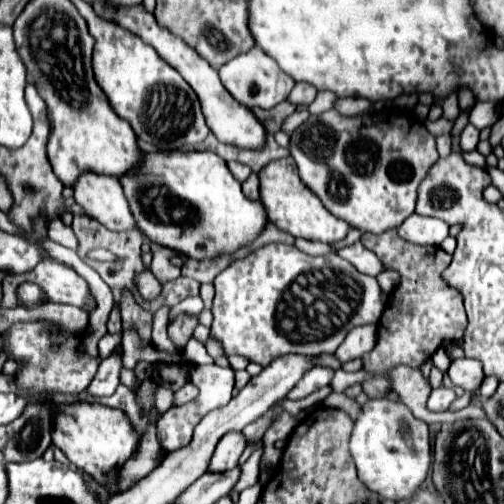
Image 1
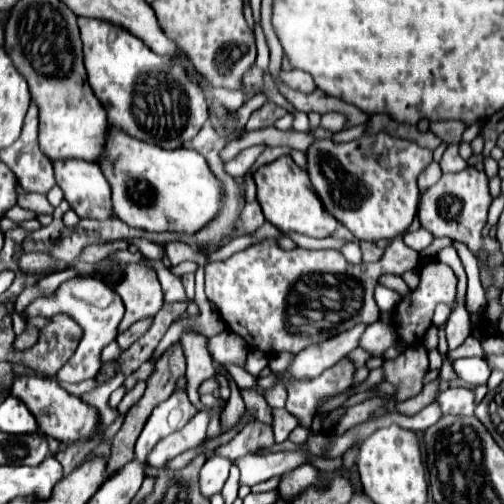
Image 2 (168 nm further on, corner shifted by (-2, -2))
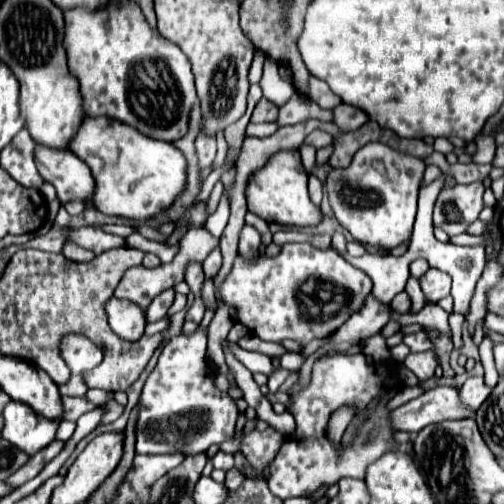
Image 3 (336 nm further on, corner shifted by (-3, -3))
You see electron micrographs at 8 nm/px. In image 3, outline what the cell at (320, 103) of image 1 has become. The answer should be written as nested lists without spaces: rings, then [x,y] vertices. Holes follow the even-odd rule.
[[[304,144],[300,148],[300,154],[302,154],[302,162],[304,162],[304,168],[310,172],[312,166],[314,166],[314,160],[316,160],[316,148],[310,146],[310,144]]]

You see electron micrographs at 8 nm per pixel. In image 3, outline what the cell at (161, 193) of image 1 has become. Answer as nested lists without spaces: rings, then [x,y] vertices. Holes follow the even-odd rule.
[[[90,118],[74,136],[70,150],[90,166],[96,178],[94,206],[102,214],[148,220],[168,210],[186,190],[186,158],[170,142],[146,138],[112,118]]]

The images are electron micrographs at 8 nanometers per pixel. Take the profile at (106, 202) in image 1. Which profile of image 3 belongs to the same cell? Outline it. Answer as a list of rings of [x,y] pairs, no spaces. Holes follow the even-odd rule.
[[[36,146],[34,160],[42,178],[56,188],[58,200],[62,204],[78,200],[84,204],[86,210],[94,208],[92,202],[94,188],[96,188],[94,176],[90,168],[74,152]]]

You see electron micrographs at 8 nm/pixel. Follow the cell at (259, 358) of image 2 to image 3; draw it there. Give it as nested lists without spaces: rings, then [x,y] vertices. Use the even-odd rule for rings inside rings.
[[[286,352],[286,354],[280,356],[280,366],[286,368],[286,370],[296,370],[296,368],[302,366],[302,362],[304,362],[304,358],[300,354],[288,354]]]

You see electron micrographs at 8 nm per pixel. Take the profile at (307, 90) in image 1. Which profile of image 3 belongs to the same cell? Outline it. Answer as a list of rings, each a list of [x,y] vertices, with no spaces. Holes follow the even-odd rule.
[[[344,102],[332,110],[332,122],[338,126],[340,132],[358,130],[366,120],[368,120],[368,114],[364,110],[344,104]]]

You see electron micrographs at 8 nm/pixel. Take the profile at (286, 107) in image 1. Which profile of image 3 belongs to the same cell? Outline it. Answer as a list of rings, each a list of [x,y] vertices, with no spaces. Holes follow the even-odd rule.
[[[262,98],[254,108],[252,122],[276,122],[276,118],[278,118],[278,106]]]

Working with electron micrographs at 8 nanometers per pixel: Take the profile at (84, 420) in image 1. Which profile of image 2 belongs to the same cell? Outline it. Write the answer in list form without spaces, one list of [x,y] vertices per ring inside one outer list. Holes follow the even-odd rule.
[[[19,375],[11,383],[11,395],[21,399],[27,405],[27,409],[35,415],[43,435],[49,435],[67,443],[79,443],[81,439],[87,439],[99,431],[97,411],[91,405],[83,403],[79,397],[67,393],[55,379]]]

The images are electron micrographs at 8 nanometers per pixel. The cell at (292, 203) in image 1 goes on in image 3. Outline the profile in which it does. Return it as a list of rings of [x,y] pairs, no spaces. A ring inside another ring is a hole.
[[[282,150],[270,158],[268,166],[258,170],[254,178],[250,178],[250,188],[246,190],[248,198],[248,210],[264,218],[268,224],[276,222],[282,226],[298,226],[298,228],[310,228],[322,222],[320,206],[312,204],[308,196],[308,174],[302,166],[300,152],[296,150]]]

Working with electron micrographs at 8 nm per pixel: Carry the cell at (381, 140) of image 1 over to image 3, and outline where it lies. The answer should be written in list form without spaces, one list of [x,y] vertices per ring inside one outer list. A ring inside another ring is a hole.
[[[382,142],[366,144],[354,154],[348,168],[330,168],[328,172],[326,192],[336,220],[360,244],[394,248],[410,240],[424,170],[422,158],[398,152]]]

